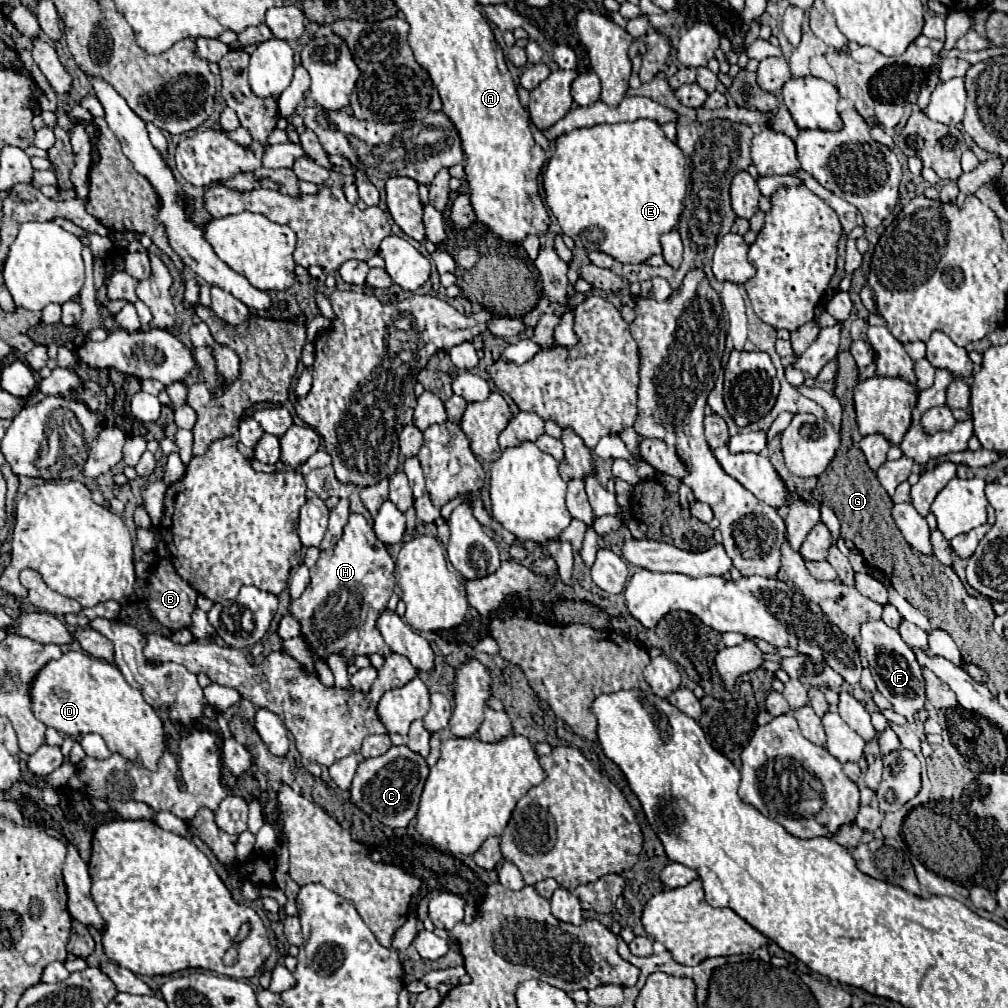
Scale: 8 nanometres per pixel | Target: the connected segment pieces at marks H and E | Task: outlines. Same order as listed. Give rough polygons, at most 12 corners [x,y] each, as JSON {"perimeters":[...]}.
{"perimeters":[[[362,514],[290,602],[324,660],[390,654],[394,560]],[[654,120],[580,128],[542,172],[576,248],[642,264],[686,196]]]}

